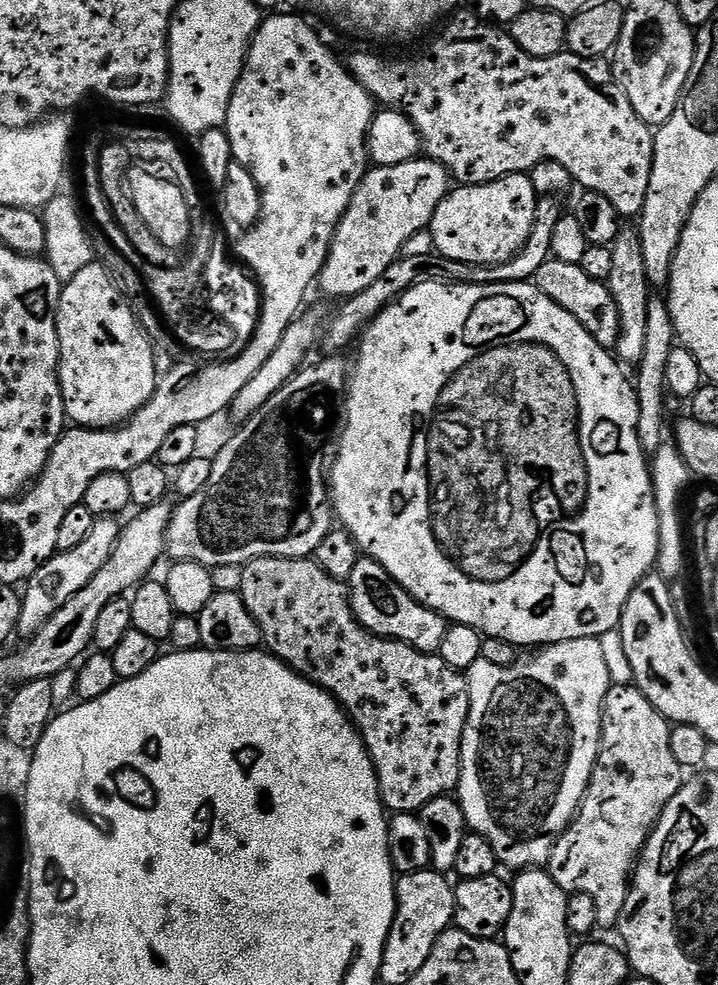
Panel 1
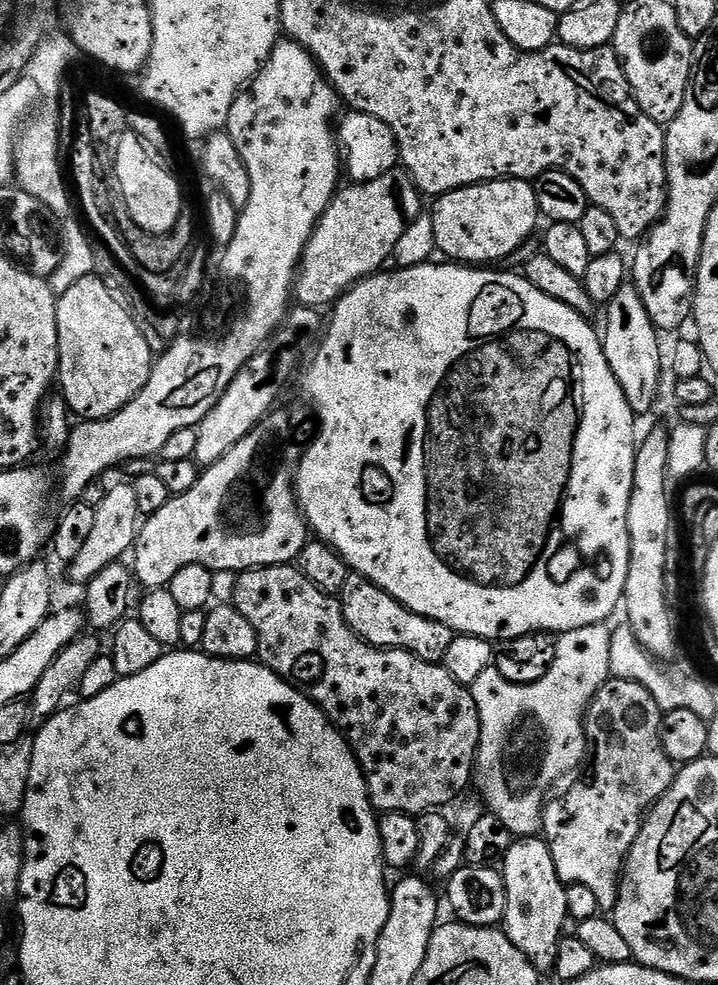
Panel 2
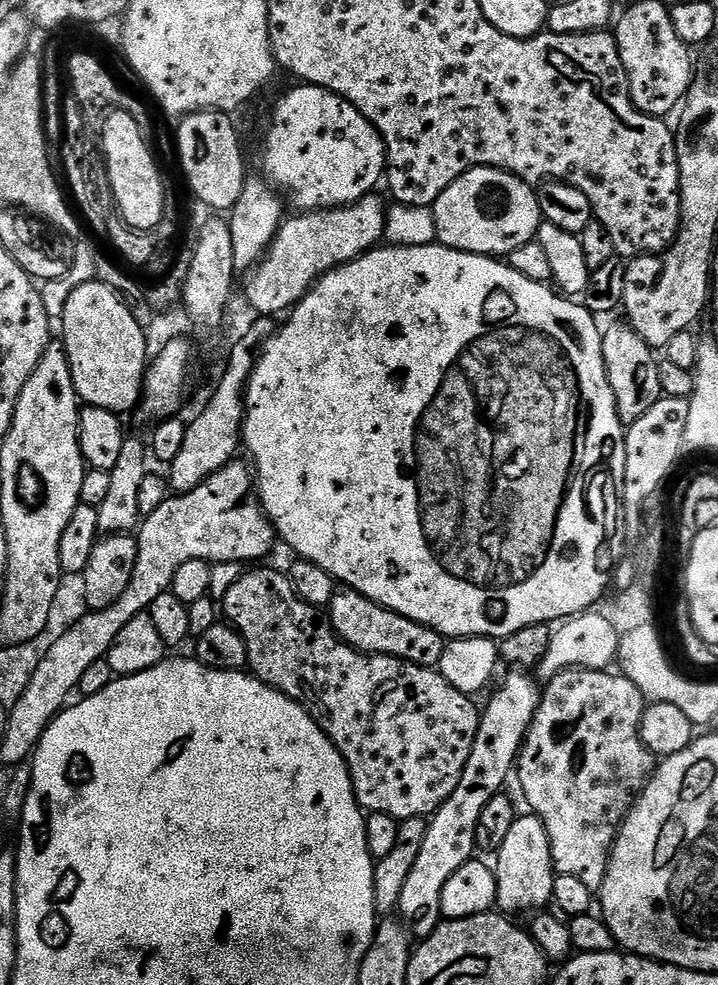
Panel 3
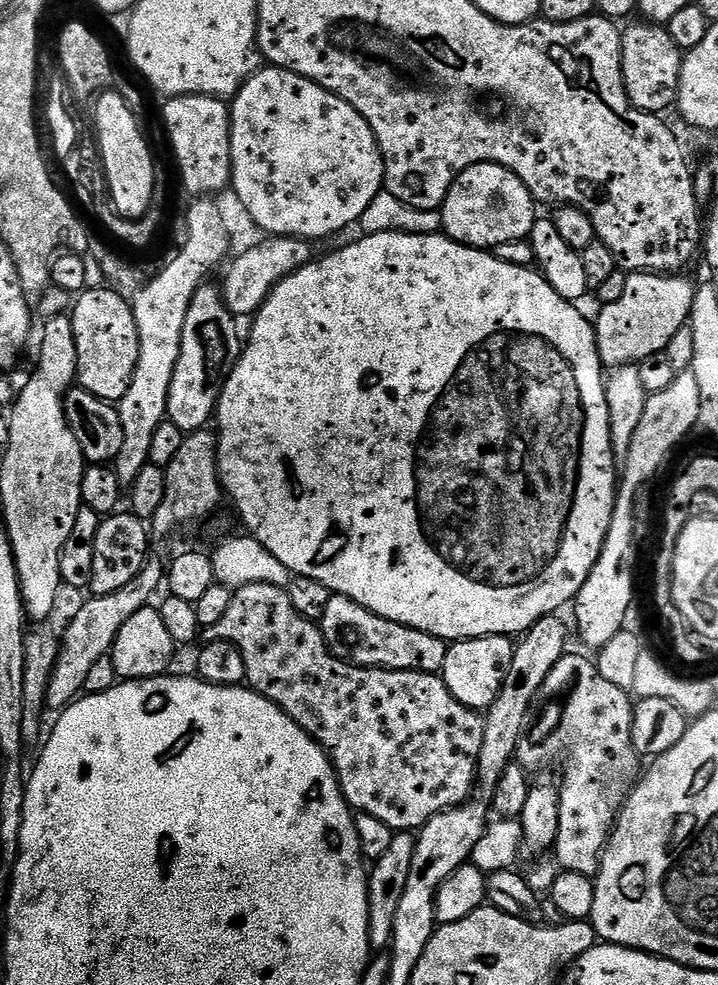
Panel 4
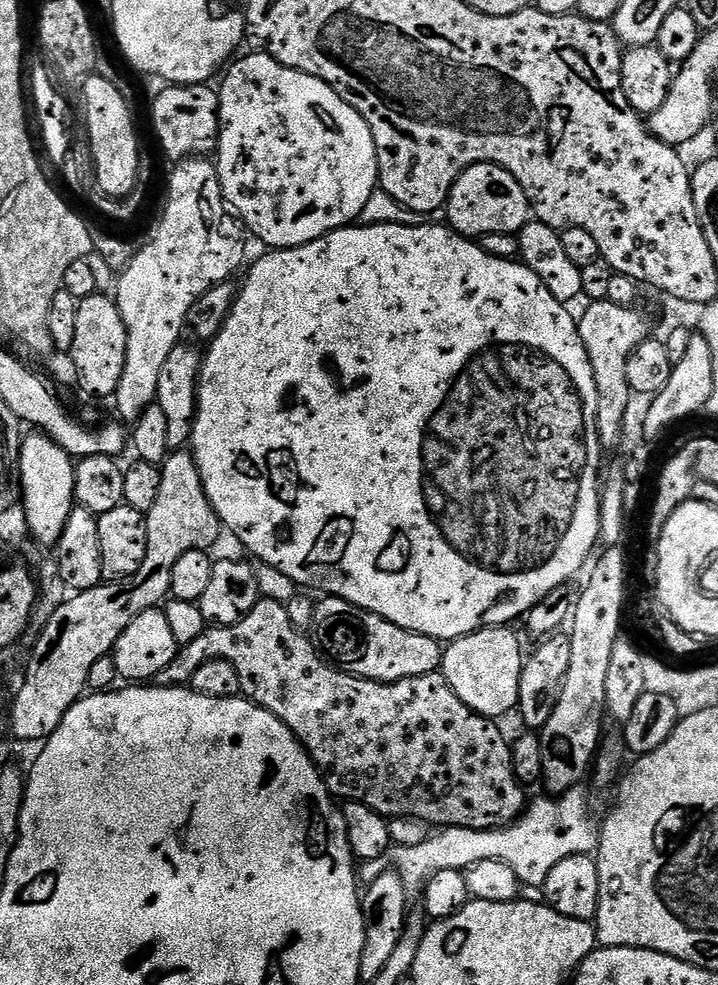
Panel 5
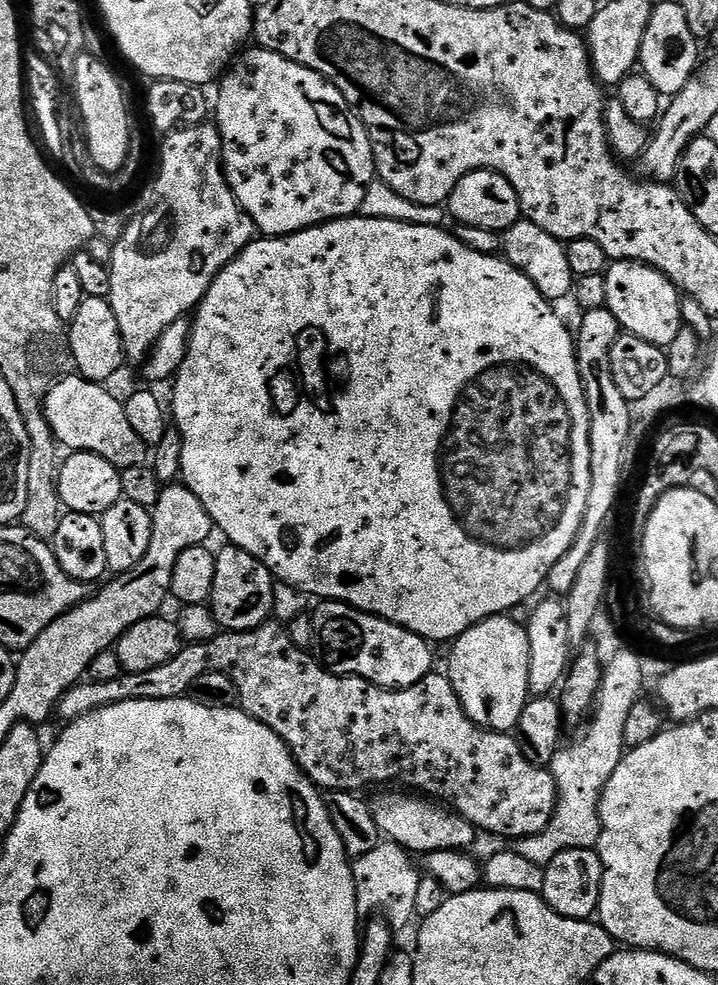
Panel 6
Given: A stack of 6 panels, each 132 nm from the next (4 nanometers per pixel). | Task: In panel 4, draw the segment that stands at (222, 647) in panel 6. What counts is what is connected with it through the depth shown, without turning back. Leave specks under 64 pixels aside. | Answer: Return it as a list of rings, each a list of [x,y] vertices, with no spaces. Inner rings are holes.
[[[251,584],[235,589],[230,598],[230,608],[226,610],[226,614],[222,614],[220,621],[214,622],[214,626],[206,629],[206,636],[208,640],[225,640],[240,649],[242,662],[246,662],[247,687],[277,704],[291,720],[302,726],[302,730],[306,730],[306,734],[310,734],[320,743],[321,748],[328,753],[332,769],[336,771],[336,780],[340,783],[345,802],[357,813],[378,818],[378,822],[386,822],[386,826],[390,826],[393,833],[411,833],[423,828],[424,824],[430,822],[430,818],[434,818],[439,812],[444,812],[447,808],[457,808],[471,797],[476,782],[476,759],[482,750],[484,716],[477,709],[467,708],[462,702],[458,702],[458,698],[450,694],[439,675],[430,672],[396,672],[393,668],[360,668],[357,664],[339,660],[329,652],[319,623],[300,614],[291,604],[285,589],[269,584]]]

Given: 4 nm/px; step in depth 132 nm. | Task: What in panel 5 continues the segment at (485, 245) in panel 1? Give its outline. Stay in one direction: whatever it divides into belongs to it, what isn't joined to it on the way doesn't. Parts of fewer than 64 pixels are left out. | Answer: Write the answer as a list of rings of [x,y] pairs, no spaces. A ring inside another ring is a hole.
[[[497,164],[470,166],[454,182],[448,195],[446,220],[453,232],[479,238],[486,234],[516,234],[530,219],[530,205],[522,186]]]

